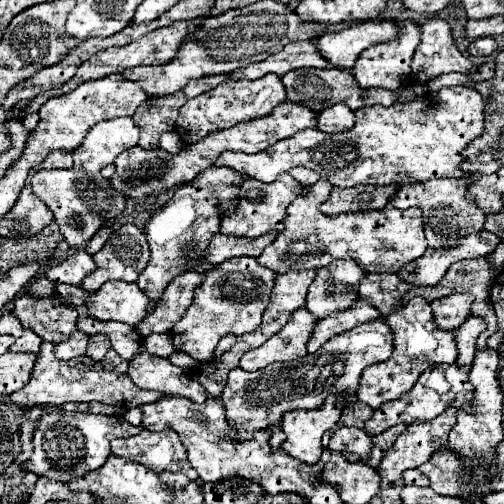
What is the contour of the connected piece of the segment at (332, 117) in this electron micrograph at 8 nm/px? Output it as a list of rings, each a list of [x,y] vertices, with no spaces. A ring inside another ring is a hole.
[[[334,104],[318,114],[318,130],[322,132],[342,132],[356,124],[354,112],[346,104]]]

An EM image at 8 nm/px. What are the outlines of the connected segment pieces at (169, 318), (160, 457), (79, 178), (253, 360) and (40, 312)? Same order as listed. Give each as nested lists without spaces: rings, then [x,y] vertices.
[[[186,272],[184,276],[176,276],[172,284],[166,288],[160,304],[154,312],[150,312],[138,326],[136,332],[140,336],[150,336],[152,332],[168,334],[174,324],[184,316],[194,300],[194,290],[204,282],[204,274]]]
[[[142,428],[128,440],[116,438],[112,440],[112,454],[116,454],[118,458],[140,462],[152,472],[184,472],[186,476],[190,476],[190,480],[198,480],[198,474],[188,464],[186,448],[172,428],[164,428],[162,432],[150,432]]]
[[[132,118],[100,122],[96,128],[92,128],[92,132],[88,132],[84,148],[74,154],[72,170],[40,170],[34,174],[32,192],[52,210],[54,220],[70,246],[84,246],[106,222],[106,218],[114,218],[126,208],[124,194],[112,188],[110,180],[102,176],[101,170],[112,164],[120,152],[134,148],[138,144],[138,136],[140,130]]]
[[[306,306],[298,308],[288,324],[276,332],[270,340],[264,342],[264,346],[246,352],[240,360],[240,368],[248,372],[256,372],[272,362],[290,362],[296,358],[306,356],[306,344],[314,332],[316,318],[308,312]]]
[[[36,278],[30,284],[28,294],[16,298],[12,310],[24,328],[34,330],[42,340],[52,344],[64,340],[76,330],[78,312],[60,302],[52,292],[52,282],[48,278]]]

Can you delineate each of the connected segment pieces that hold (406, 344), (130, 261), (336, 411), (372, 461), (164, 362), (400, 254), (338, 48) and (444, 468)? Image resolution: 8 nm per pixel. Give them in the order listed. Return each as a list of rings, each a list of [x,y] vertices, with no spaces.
[[[422,296],[412,298],[404,308],[400,308],[400,312],[386,316],[386,322],[394,332],[394,352],[388,360],[380,362],[376,366],[368,366],[362,372],[360,386],[356,390],[356,396],[360,400],[364,400],[374,410],[380,408],[380,404],[400,398],[404,392],[408,392],[428,366],[444,364],[444,362],[452,364],[458,358],[454,332],[446,332],[442,328],[436,328],[432,308]]]
[[[124,224],[122,228],[118,228],[116,232],[112,232],[112,236],[104,244],[104,248],[100,252],[96,252],[92,258],[94,258],[94,262],[96,262],[98,268],[84,278],[82,288],[86,292],[96,292],[108,280],[136,282],[138,276],[140,276],[140,272],[146,268],[146,264],[150,260],[150,250],[148,250],[148,242],[146,242],[144,232],[138,230],[134,224]]]
[[[328,396],[320,408],[296,408],[286,412],[280,422],[286,434],[282,450],[308,464],[316,464],[322,456],[320,438],[338,422],[342,414],[342,400],[344,396]]]
[[[400,424],[398,426],[392,426],[392,428],[388,428],[386,432],[382,432],[380,436],[374,436],[372,438],[372,454],[366,458],[366,462],[368,462],[368,466],[374,466],[376,468],[376,464],[380,462],[380,456],[394,444],[394,440],[398,438],[398,430],[400,428]]]
[[[140,342],[136,356],[128,362],[128,376],[132,378],[132,382],[136,382],[138,388],[144,390],[186,396],[198,404],[208,398],[206,390],[198,382],[196,372],[176,368],[170,364],[168,358],[160,358],[146,352],[144,342]]]
[[[318,180],[314,186],[306,186],[302,194],[288,206],[284,232],[258,256],[258,262],[272,272],[324,268],[336,258],[354,260],[364,272],[398,272],[408,262],[420,258],[428,248],[424,238],[424,222],[420,208],[400,210],[386,204],[382,210],[346,212],[338,216],[326,216],[320,212],[324,200],[330,198],[332,184]]]
[[[358,22],[340,32],[326,32],[318,38],[316,48],[334,68],[352,68],[366,48],[394,40],[396,34],[394,22]]]
[[[446,448],[436,452],[430,462],[422,464],[418,470],[430,478],[430,488],[442,496],[462,496],[460,478],[460,456],[448,454]]]

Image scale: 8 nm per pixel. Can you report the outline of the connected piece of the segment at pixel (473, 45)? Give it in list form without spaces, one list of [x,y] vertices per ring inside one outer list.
[[[490,36],[476,38],[476,40],[470,42],[470,46],[468,46],[468,54],[472,54],[472,56],[492,56],[492,54],[496,54],[496,50],[498,50],[498,44],[496,44],[496,40],[490,38]]]

